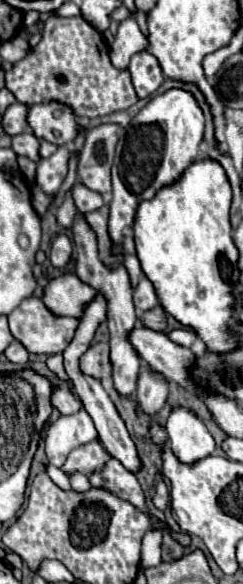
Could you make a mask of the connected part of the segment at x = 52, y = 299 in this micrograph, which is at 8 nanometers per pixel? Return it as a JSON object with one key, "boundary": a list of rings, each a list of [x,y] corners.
{"boundary":[[[76,273],[52,279],[42,295],[42,301],[46,307],[56,315],[72,315],[82,317],[82,311],[86,305],[94,299],[96,289],[90,285],[84,285]]]}

